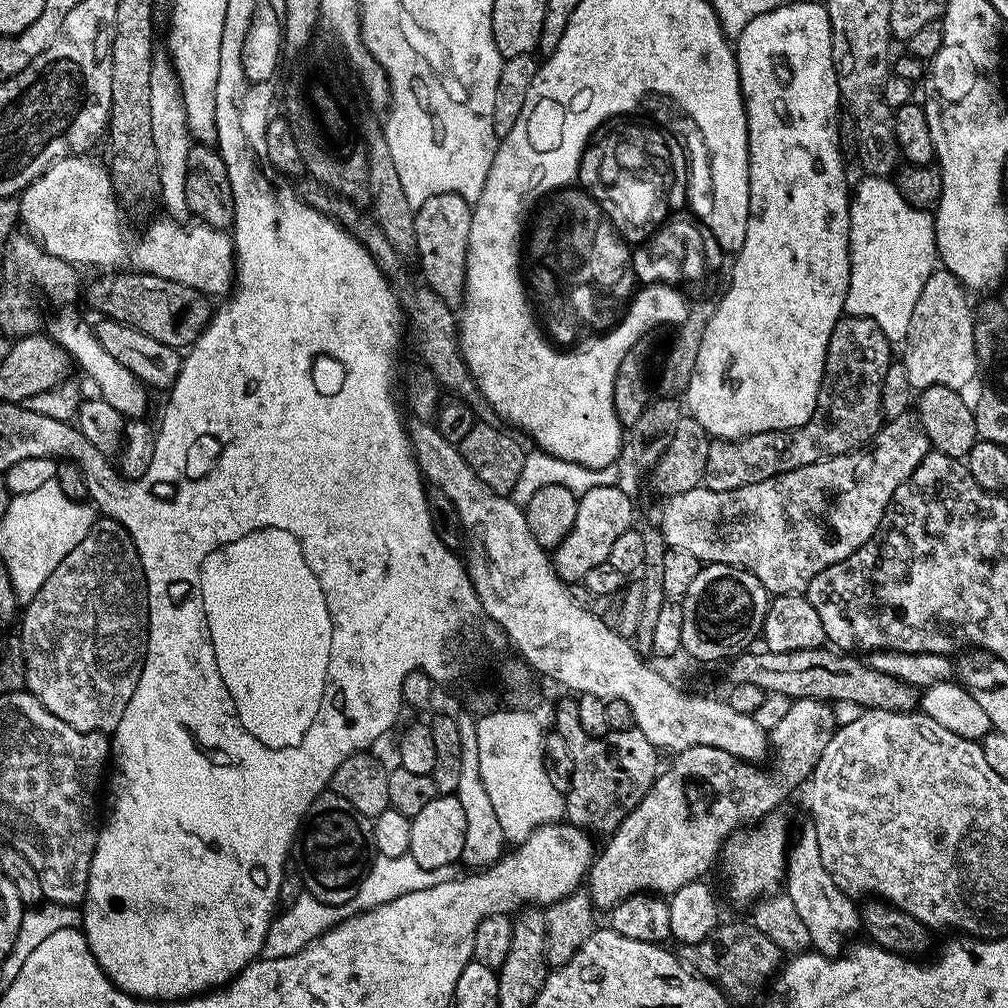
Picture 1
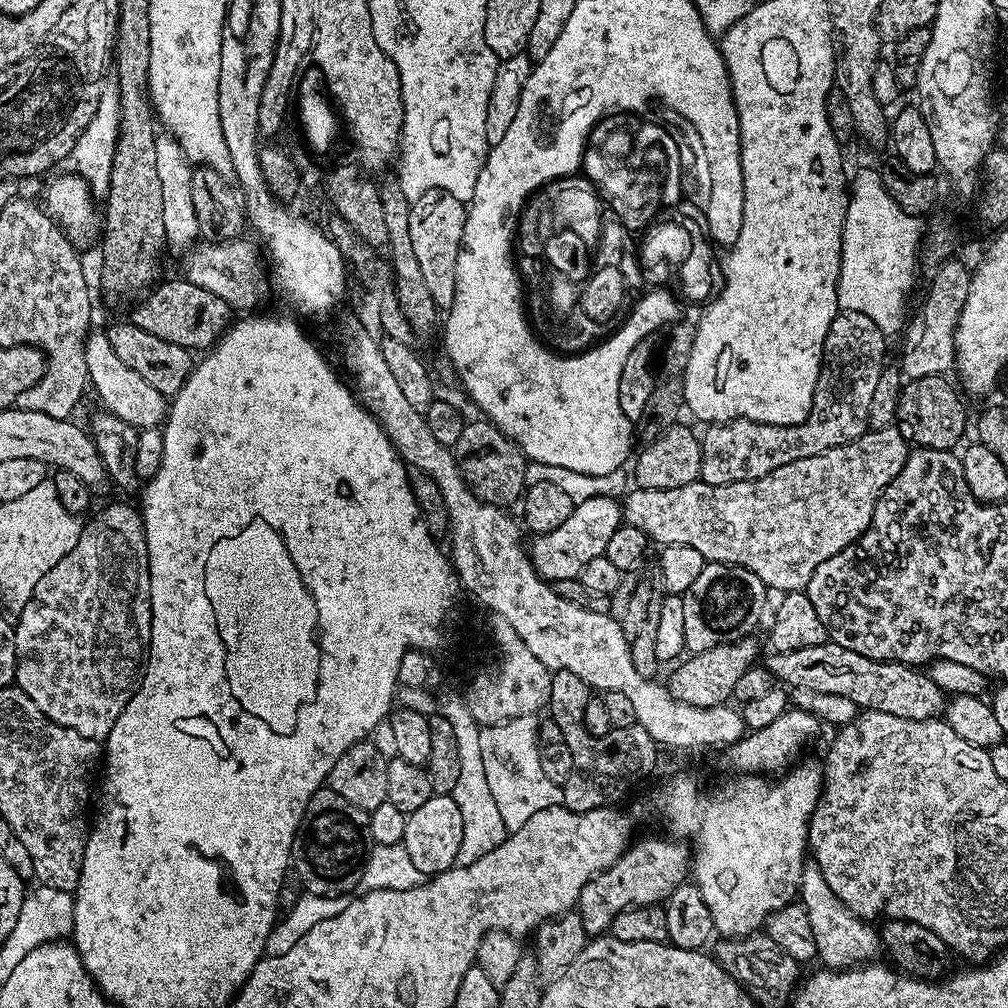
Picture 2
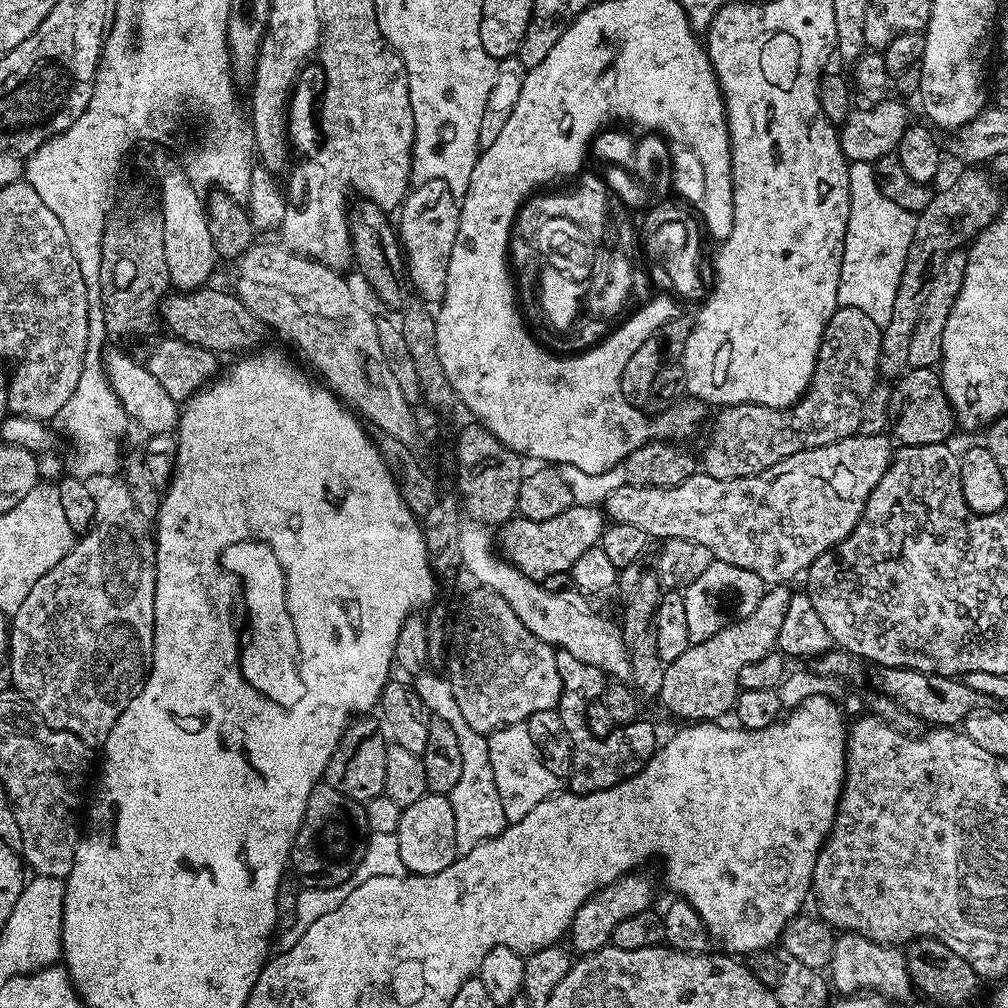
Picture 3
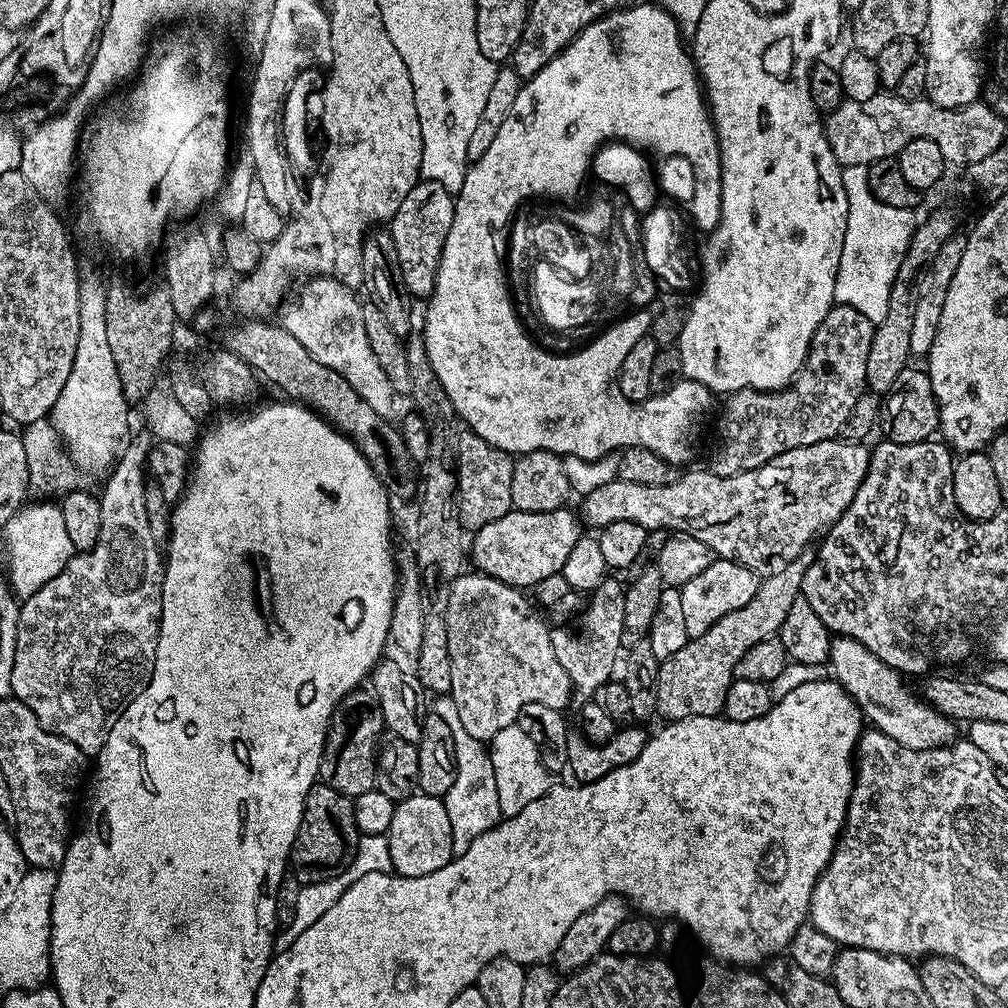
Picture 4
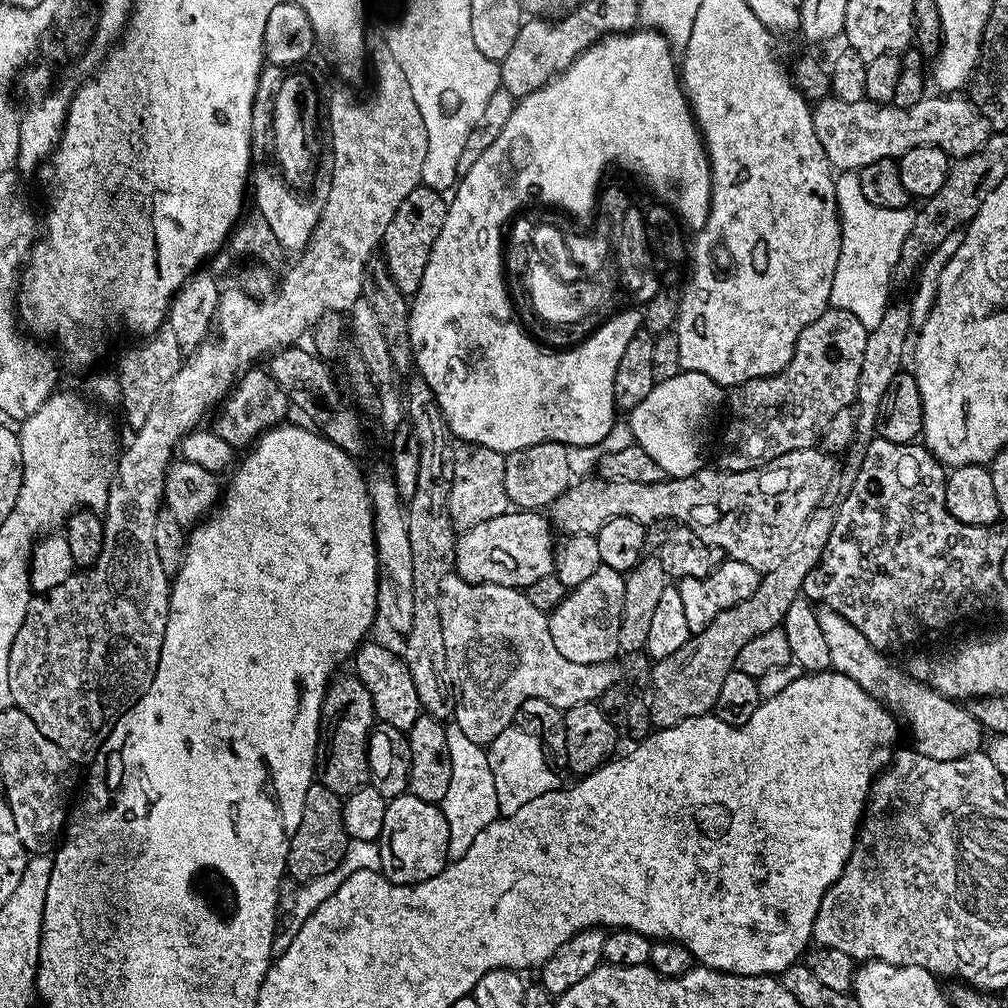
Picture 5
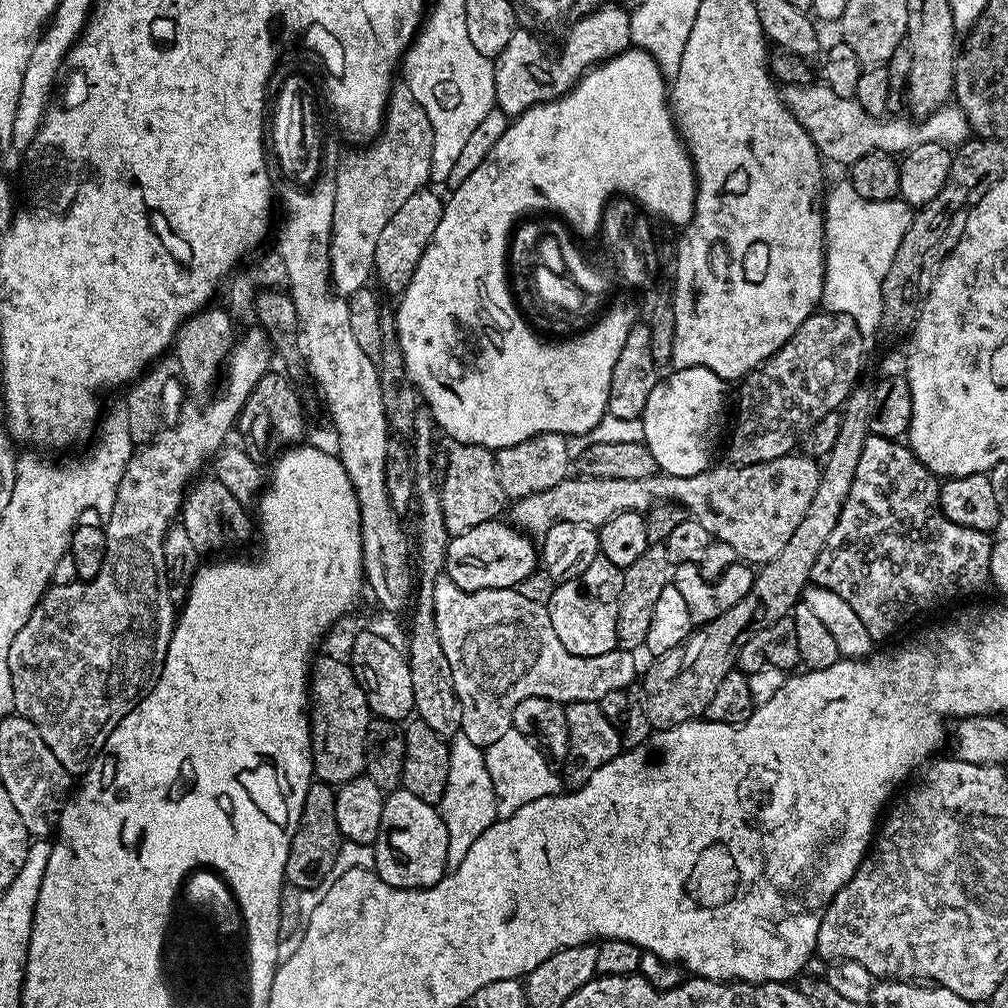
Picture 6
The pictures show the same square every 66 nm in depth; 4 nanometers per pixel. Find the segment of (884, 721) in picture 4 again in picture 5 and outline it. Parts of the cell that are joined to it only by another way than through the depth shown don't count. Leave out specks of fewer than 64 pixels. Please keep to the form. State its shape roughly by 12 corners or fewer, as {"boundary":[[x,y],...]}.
{"boundary":[[817,609],[832,668],[904,718],[913,751],[983,747],[967,707],[894,666],[836,611]]}

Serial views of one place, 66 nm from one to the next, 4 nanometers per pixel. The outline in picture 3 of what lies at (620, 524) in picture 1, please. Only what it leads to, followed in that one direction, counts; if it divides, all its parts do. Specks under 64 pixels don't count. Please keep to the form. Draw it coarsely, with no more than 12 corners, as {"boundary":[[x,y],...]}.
{"boundary":[[576,502],[499,529],[504,559],[531,580],[571,573],[606,517]]}

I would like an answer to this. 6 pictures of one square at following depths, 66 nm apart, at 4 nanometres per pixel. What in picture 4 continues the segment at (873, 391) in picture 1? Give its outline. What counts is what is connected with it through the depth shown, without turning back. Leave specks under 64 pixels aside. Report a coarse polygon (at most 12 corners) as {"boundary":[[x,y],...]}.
{"boundary":[[822,318],[796,379],[719,409],[710,471],[835,440],[866,390],[876,329]]}

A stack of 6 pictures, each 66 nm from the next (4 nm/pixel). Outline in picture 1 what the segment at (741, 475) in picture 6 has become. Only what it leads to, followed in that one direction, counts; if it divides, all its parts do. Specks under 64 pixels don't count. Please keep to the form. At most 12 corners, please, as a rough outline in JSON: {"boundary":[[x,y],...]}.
{"boundary":[[915,415],[774,478],[663,497],[669,549],[773,597],[876,533],[928,456]]}

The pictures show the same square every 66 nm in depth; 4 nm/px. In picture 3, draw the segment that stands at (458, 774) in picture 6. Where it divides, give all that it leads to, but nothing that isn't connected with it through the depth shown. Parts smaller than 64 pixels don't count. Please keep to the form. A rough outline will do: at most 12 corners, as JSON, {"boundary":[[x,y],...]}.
{"boundary":[[418,674],[425,711],[457,735],[462,771],[450,799],[457,853],[509,823],[487,737],[467,725],[447,677]]}

